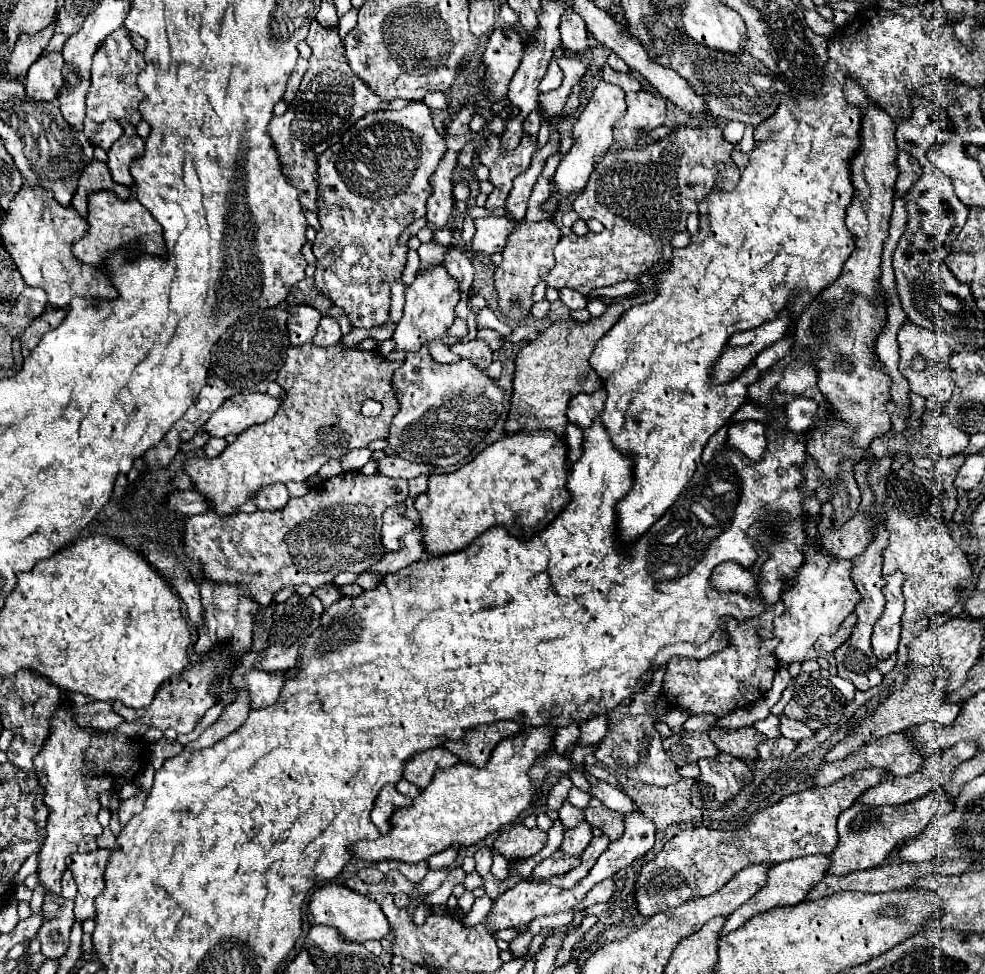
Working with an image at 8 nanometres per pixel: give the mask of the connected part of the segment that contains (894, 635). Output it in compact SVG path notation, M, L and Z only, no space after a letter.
M895 572L891 576L885 576L885 580L887 580L887 586L883 588L883 594L885 594L887 604L871 636L871 648L877 660L883 660L895 654L897 650L899 632L901 632L901 614L903 614L903 602L905 602L903 592L901 592L905 576L901 572Z

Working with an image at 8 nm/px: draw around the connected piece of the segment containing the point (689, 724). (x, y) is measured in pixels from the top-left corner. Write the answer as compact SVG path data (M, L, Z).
M701 714L701 716L693 716L693 718L689 718L685 724L683 724L683 728L685 730L709 730L711 728L711 724L715 724L715 716L713 714Z

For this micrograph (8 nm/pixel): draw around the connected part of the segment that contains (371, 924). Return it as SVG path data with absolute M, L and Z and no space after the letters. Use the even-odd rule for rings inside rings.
M329 882L313 892L309 902L309 922L331 926L339 930L343 940L351 940L357 944L363 944L365 940L383 940L389 934L389 922L381 906L337 882Z

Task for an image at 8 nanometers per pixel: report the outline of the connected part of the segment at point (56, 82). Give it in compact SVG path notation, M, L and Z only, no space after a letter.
M59 52L41 56L31 64L25 76L25 94L31 100L55 100L63 80L61 80L63 56Z

